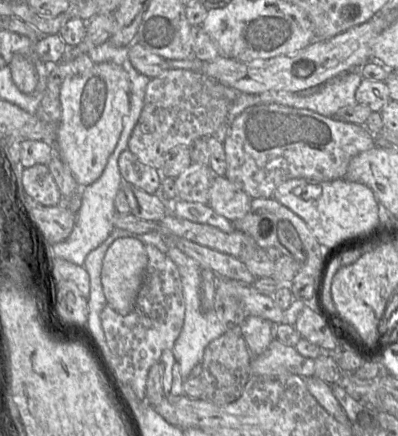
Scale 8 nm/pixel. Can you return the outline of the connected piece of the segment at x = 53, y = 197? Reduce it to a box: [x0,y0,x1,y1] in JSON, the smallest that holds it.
[22,165,62,206]

